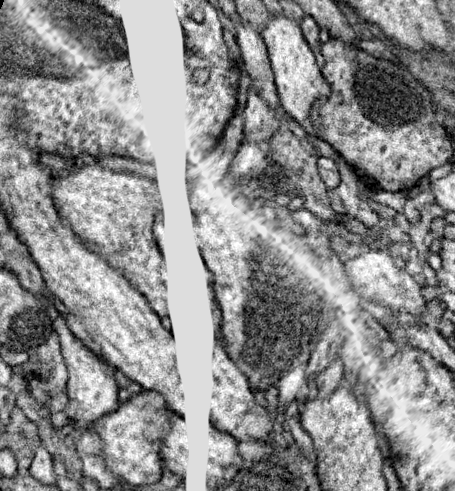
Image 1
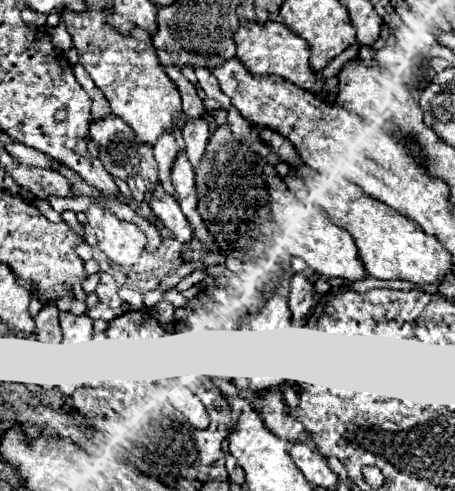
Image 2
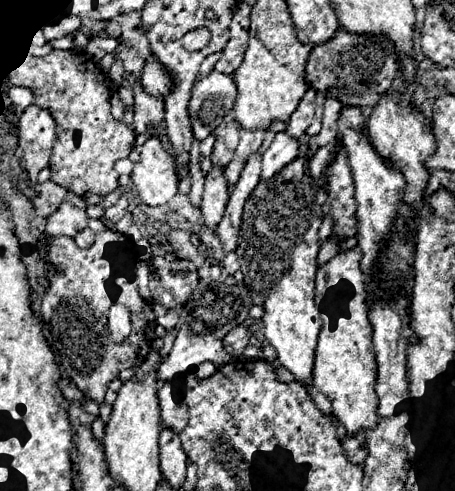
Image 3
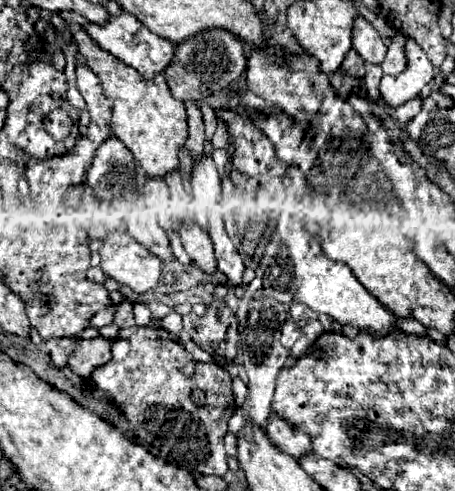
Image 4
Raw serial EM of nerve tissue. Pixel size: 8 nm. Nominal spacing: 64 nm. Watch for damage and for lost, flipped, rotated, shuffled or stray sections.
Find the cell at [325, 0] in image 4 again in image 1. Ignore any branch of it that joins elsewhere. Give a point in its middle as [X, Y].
[132, 434]

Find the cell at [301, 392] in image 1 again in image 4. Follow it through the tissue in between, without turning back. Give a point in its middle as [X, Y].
[207, 188]

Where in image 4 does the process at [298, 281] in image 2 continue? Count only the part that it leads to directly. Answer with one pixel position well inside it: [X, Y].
[289, 334]

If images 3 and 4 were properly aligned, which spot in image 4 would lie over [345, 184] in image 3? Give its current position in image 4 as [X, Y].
[264, 149]

